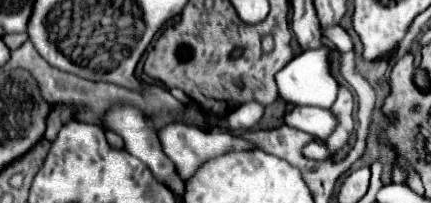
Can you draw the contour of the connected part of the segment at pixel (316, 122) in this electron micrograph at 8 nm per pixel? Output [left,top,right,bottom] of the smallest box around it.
[284,106,336,140]

